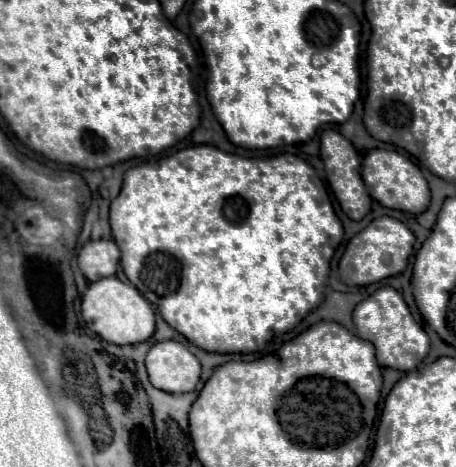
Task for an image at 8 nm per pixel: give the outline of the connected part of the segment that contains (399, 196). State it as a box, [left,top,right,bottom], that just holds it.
[362,149,430,215]

